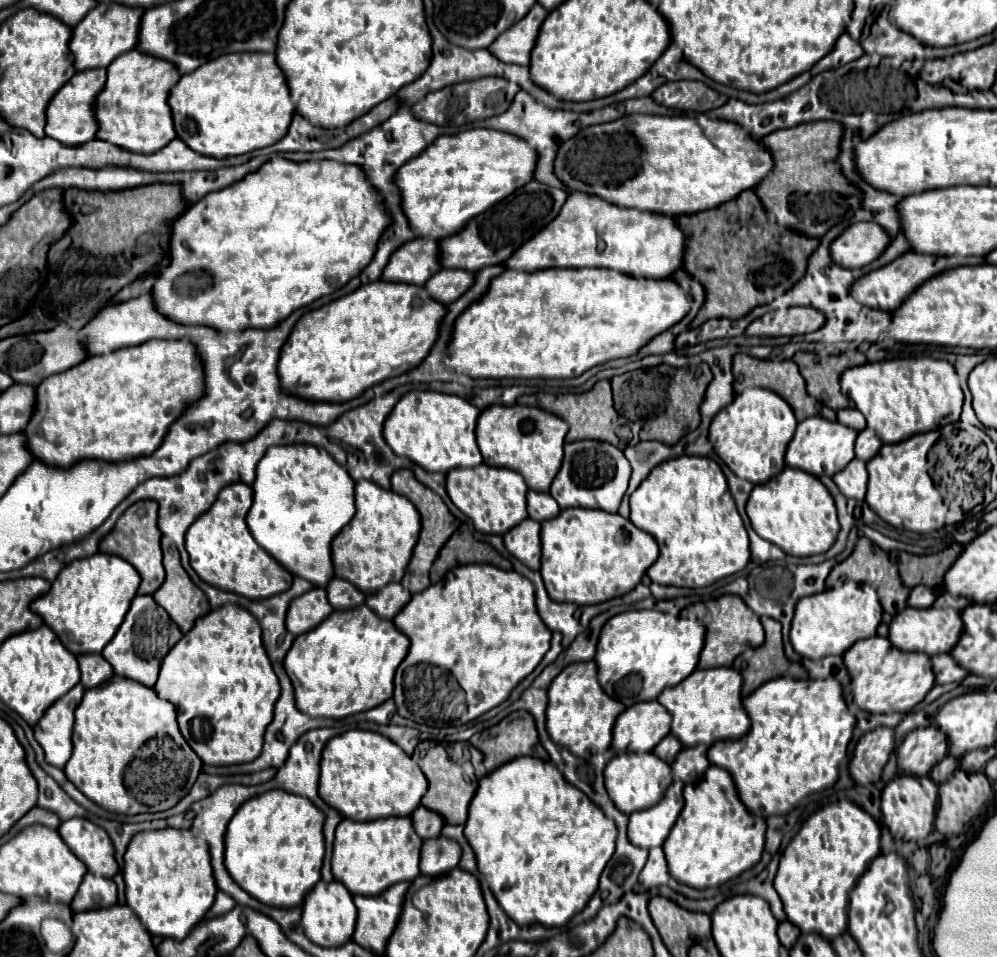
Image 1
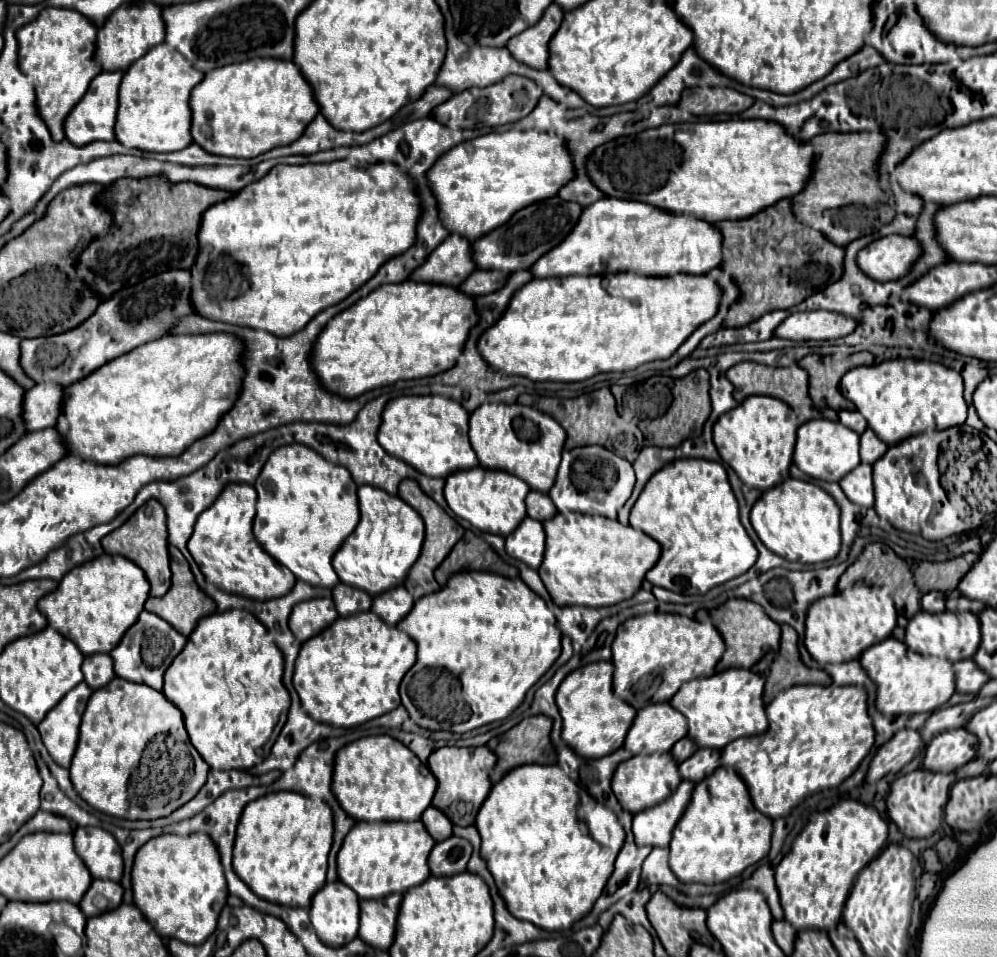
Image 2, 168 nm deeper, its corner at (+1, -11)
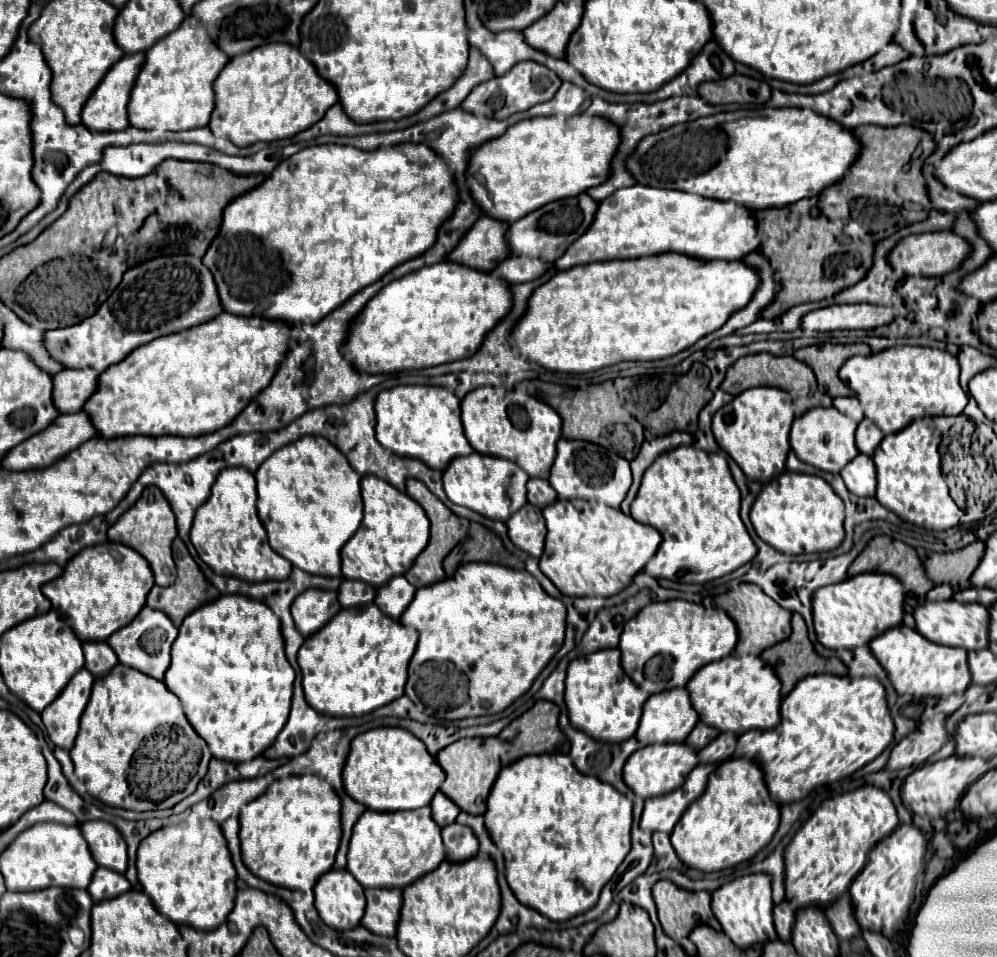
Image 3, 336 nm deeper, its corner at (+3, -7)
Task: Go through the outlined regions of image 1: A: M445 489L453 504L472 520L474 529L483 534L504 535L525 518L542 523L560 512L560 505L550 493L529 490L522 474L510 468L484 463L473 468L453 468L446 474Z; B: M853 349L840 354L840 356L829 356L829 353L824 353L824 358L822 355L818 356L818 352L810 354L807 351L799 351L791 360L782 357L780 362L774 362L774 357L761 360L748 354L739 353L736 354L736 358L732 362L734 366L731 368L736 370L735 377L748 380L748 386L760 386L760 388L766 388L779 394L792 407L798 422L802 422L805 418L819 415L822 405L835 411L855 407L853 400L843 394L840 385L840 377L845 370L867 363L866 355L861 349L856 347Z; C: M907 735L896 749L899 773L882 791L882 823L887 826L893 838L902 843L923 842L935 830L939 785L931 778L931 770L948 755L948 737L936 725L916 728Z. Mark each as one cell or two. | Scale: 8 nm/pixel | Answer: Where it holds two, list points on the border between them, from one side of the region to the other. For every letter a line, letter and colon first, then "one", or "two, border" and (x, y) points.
A: two, border (528, 489), (526, 492), (526, 511), (529, 516)
B: two, border (791, 360), (798, 366), (805, 382), (807, 393), (814, 397), (821, 405)
C: two, border (899, 773), (916, 775), (920, 778), (927, 774), (930, 775)

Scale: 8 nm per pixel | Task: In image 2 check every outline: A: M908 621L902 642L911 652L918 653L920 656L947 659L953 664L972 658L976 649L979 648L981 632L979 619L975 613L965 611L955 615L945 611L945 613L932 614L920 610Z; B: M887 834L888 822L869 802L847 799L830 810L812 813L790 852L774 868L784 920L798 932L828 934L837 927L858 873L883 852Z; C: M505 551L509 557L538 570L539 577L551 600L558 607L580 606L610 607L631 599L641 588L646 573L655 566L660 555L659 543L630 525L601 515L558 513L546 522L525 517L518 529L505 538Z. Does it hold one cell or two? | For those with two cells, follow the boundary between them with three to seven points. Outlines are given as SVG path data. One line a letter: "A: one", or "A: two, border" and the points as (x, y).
A: one
B: one
C: two, border (542, 522), (545, 543), (542, 560), (538, 569)

